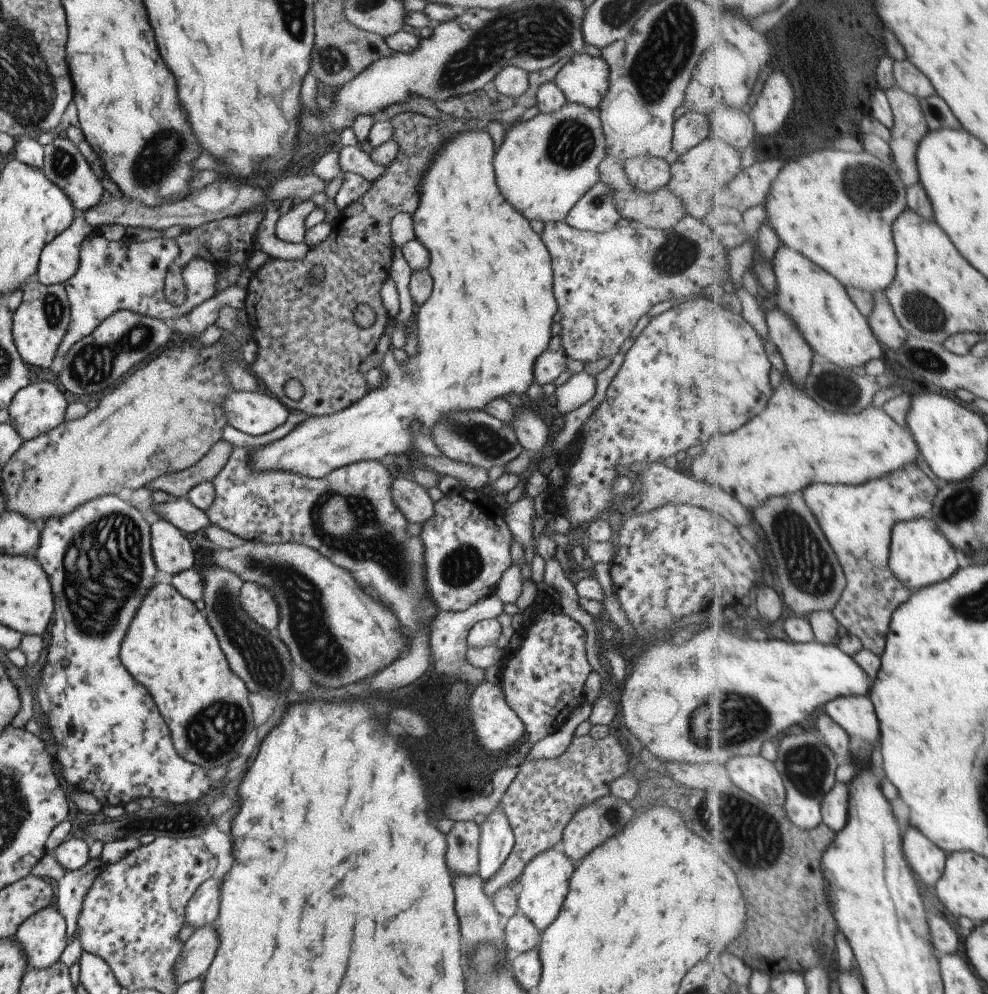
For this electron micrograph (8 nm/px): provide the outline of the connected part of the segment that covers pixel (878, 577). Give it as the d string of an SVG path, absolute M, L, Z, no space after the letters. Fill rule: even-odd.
M909 464L905 470L895 470L885 478L869 480L859 486L813 484L805 490L803 498L815 513L848 580L847 590L832 612L844 631L858 636L864 648L872 650L879 658L885 654L895 611L911 600L914 593L895 578L889 566L894 524L930 515L939 489L921 466Z

